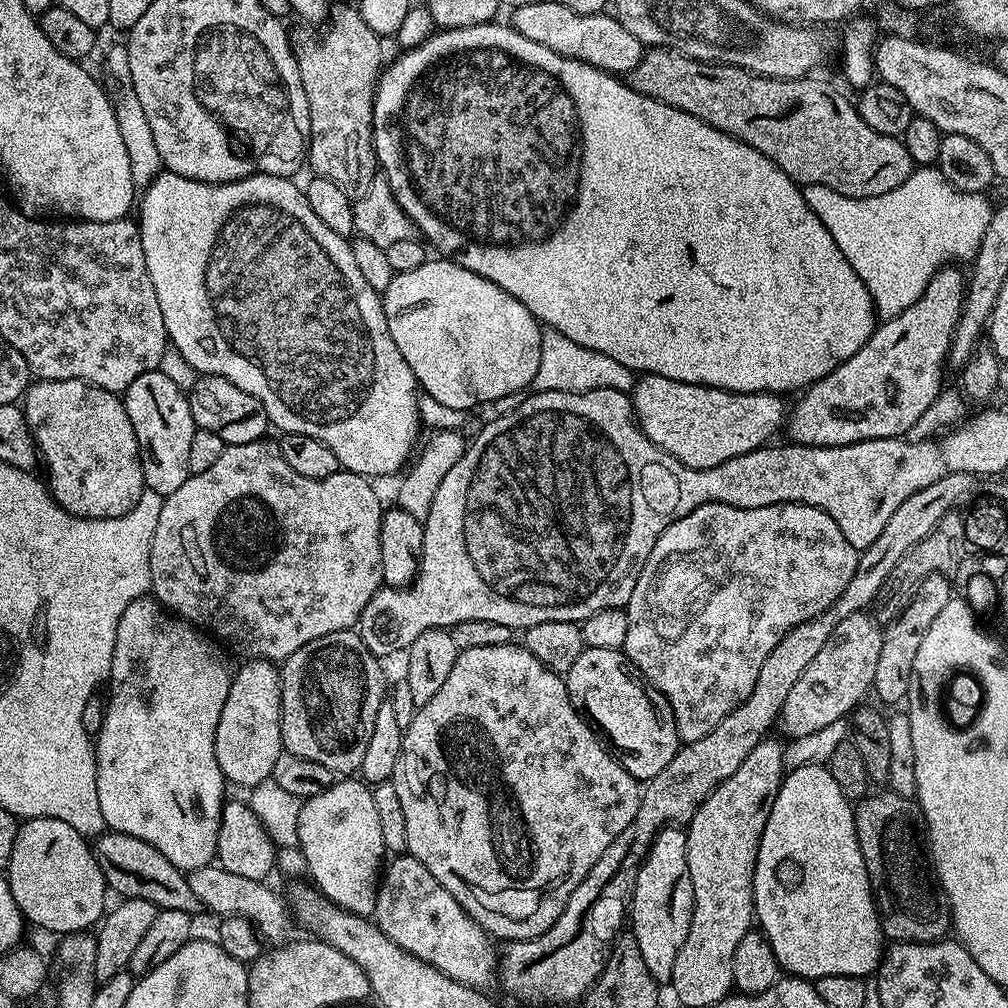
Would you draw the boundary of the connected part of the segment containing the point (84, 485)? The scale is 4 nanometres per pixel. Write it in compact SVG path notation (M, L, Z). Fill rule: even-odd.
M37 379L29 383L27 392L22 397L22 407L24 417L30 426L32 436L36 439L36 447L39 455L42 457L42 464L48 467L48 476L46 475L46 487L51 492L52 497L72 516L81 516L82 518L94 518L95 520L105 520L106 518L118 518L130 510L142 498L144 493L144 475L140 465L140 447L134 438L134 426L130 426L130 414L126 414L123 399L115 392L107 392L104 388L99 388L97 384L87 384L84 380L42 380Z

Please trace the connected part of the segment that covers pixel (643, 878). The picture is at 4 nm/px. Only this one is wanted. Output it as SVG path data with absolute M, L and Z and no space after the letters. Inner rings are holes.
M683 827L660 829L640 864L630 901L630 935L638 942L646 970L650 970L656 983L661 986L671 981L678 950L682 950L682 942L686 942L686 934L690 934L694 882L690 882L690 866L686 862L687 841L688 834Z

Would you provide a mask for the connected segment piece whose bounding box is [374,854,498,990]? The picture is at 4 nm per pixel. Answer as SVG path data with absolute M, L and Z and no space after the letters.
M400 854L387 861L376 889L374 923L390 942L432 964L442 974L454 978L454 982L481 990L497 983L498 948L492 945L493 937L454 902L454 894L418 858Z

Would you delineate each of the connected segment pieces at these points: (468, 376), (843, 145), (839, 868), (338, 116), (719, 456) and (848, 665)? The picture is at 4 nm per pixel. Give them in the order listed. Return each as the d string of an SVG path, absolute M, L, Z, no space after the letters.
M428 258L425 259L422 266L418 266L418 270L395 273L390 286L386 286L386 290L382 293L382 299L390 338L394 338L394 346L398 346L398 354L402 354L402 358L406 358L406 366L410 366L423 395L434 398L435 401L442 402L445 406L454 407L455 410L465 413L471 410L470 408L478 407L479 404L490 406L498 398L506 398L515 392L523 393L524 387L527 389L531 385L534 374L538 374L538 354L540 353L540 334L542 331L540 321L533 318L530 310L526 310L526 306L522 306L522 302L518 302L518 298L506 294L506 290L502 290L494 282L458 266L453 260Z
M655 46L645 51L642 62L638 62L638 66L634 66L634 70L626 76L627 83L632 85L635 92L654 98L666 106L674 106L686 114L694 114L694 118L766 154L772 164L777 164L801 186L830 186L830 190L850 198L874 198L894 190L894 186L902 186L902 182L906 182L914 170L903 139L878 134L878 130L862 122L851 99L847 100L834 85L812 79L816 78L779 80L759 76L747 72L745 68L735 68L729 64L707 64L705 60L695 60L673 48Z
M811 764L791 769L780 784L778 794L774 798L774 806L770 810L770 818L766 818L766 830L762 830L762 838L758 846L758 858L752 883L752 906L759 931L763 932L764 937L770 942L774 950L774 958L787 975L801 976L803 980L813 982L826 978L830 974L850 974L868 978L880 967L880 961L886 951L886 937L884 931L880 929L880 913L876 911L876 898L872 895L872 883L868 877L866 862L862 858L862 846L858 846L856 813L825 765Z
M340 4L331 9L323 25L324 33L319 36L311 27L301 27L301 32L293 31L292 53L298 64L298 74L302 78L302 90L306 90L306 106L310 106L310 130L306 134L306 164L317 176L328 178L332 168L344 168L344 164L360 164L356 156L332 156L332 148L360 148L356 136L348 140L348 132L368 132L372 129L372 99L376 96L376 81L380 79L384 52L380 49L381 37L366 24L359 7Z
M641 375L635 381L634 387L630 393L632 397L632 411L636 414L636 423L640 425L641 430L646 434L646 438L650 438L650 442L654 442L662 450L666 450L674 458L678 458L678 462L682 462L687 468L713 468L719 464L730 462L730 458L738 458L747 452L753 452L755 448L763 448L769 443L768 440L776 431L783 429L786 424L786 407L779 395L771 392L727 392L721 388L706 388L703 384L687 384L686 382L678 382L670 378L662 378L661 376Z
M862 611L850 614L850 618L842 618L826 646L822 646L810 666L802 670L802 678L798 678L780 711L778 728L785 732L785 737L814 734L814 730L822 730L822 726L830 726L830 722L844 720L861 706L863 696L872 692L884 628L876 625L875 618L868 615L872 614Z

